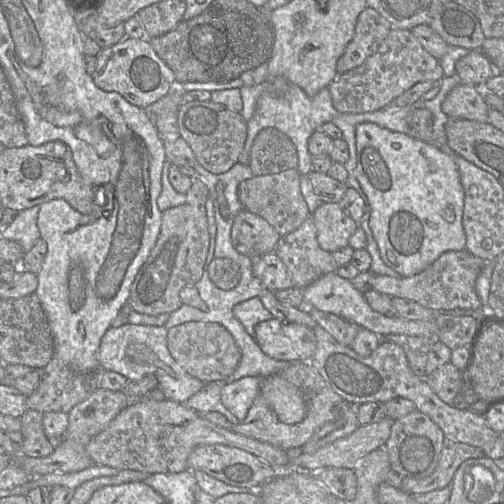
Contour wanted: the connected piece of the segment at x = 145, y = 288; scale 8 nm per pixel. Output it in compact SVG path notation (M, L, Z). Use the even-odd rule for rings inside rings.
M195 177L186 192L186 201L162 212L159 236L130 287L127 303L132 310L146 315L171 313L182 305L180 290L201 279L210 244L205 206L208 197L205 182Z

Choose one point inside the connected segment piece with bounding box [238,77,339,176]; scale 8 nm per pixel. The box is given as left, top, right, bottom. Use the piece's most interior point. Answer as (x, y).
(283, 105)

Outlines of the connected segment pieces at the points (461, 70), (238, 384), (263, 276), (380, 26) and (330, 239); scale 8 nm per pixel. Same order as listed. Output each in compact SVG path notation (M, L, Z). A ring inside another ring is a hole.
M471 50L456 63L456 73L462 84L483 88L496 70L481 50Z
M246 376L222 386L221 401L239 421L246 418L249 408L260 394L261 381L261 377Z
M275 252L253 259L253 273L265 289L276 292L294 287L284 263Z
M366 7L358 16L352 40L337 62L338 74L362 65L378 50L391 29L388 20L373 8Z
M323 203L312 214L317 228L317 239L320 247L335 252L349 246L349 240L360 227L344 210L341 203Z

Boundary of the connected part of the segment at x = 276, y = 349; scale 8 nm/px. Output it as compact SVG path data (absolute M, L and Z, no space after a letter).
M278 318L258 323L254 338L266 355L289 362L310 361L317 348L311 328Z

